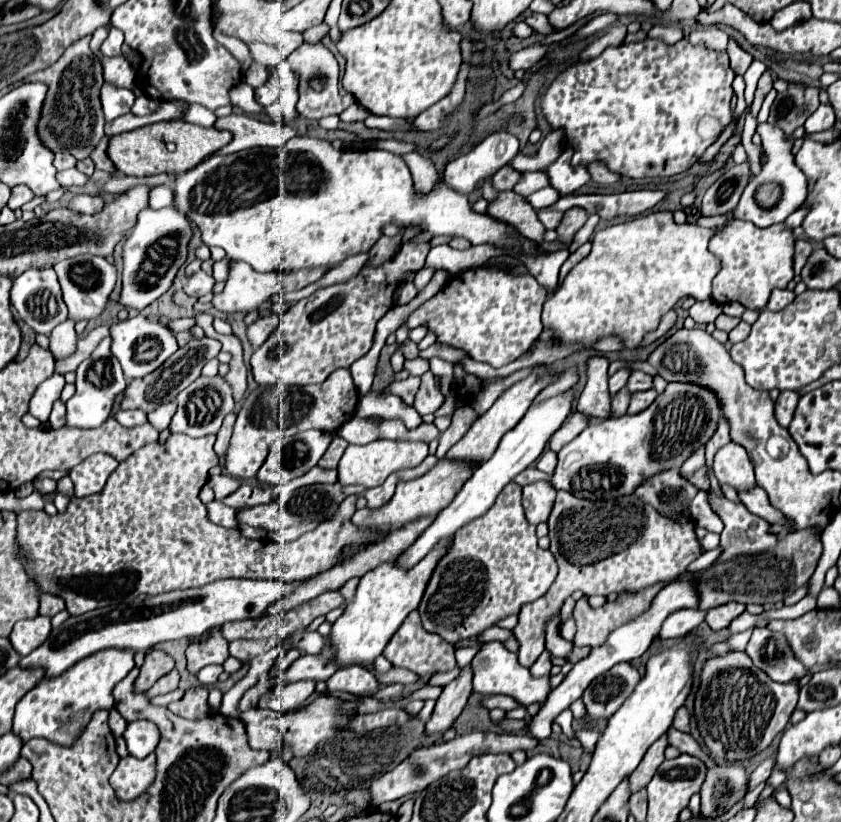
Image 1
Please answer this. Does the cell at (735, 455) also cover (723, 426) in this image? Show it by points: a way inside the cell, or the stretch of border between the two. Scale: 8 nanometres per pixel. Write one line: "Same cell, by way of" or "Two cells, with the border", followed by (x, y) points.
Two cells, with the border (713, 470), (716, 452), (722, 446), (732, 441)

